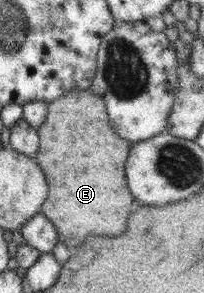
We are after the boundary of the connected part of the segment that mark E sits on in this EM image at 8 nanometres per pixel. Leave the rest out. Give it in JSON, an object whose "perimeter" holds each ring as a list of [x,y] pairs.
{"perimeter":[[[72,90],[66,95],[48,103],[48,115],[38,128],[40,138],[37,163],[41,165],[47,183],[49,197],[41,206],[41,213],[53,221],[57,227],[58,242],[75,250],[75,245],[83,243],[89,235],[121,235],[127,229],[127,217],[133,207],[133,195],[125,185],[125,161],[129,155],[129,143],[115,135],[109,127],[109,117],[104,99],[88,90]]]}

